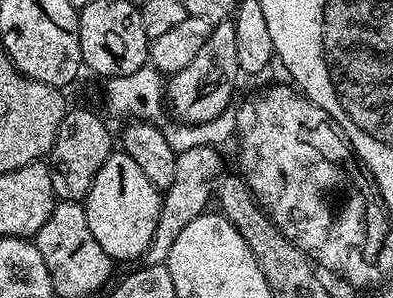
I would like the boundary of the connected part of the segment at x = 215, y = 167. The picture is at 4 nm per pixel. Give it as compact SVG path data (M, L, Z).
M203 145L176 155L177 174L173 178L173 186L169 186L162 193L157 226L153 230L153 238L146 252L141 257L143 264L166 264L169 250L173 250L173 242L177 242L181 230L185 230L185 226L189 226L193 218L208 211L213 200L215 182L224 171L223 160L219 157L219 153L221 152L218 147Z

